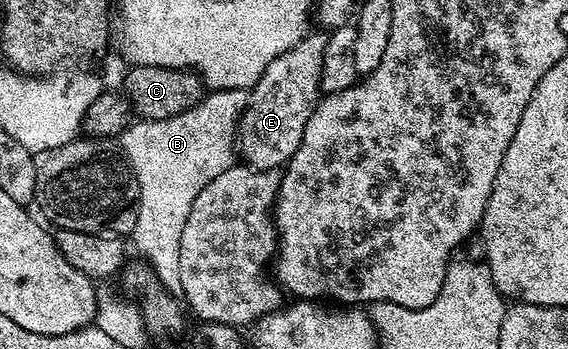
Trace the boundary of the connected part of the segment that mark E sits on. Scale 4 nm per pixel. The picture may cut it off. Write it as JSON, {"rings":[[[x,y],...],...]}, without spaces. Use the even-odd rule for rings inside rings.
{"rings":[[[309,32],[290,51],[278,55],[250,90],[248,106],[236,126],[236,148],[243,164],[253,169],[279,170],[298,151],[302,131],[306,131],[306,123],[322,96],[320,76],[328,38],[320,33]]]}

